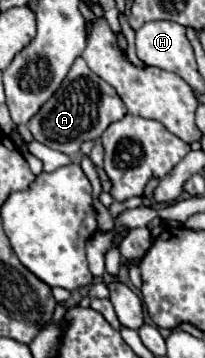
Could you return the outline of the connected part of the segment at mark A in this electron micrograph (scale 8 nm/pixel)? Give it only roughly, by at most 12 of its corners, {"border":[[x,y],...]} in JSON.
{"border":[[78,57],[28,129],[74,155],[126,115]]}

